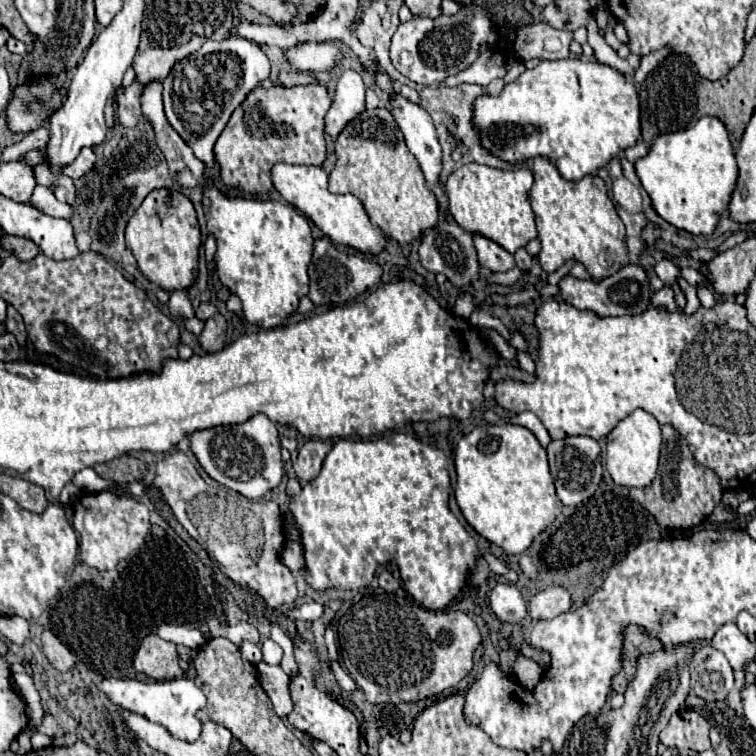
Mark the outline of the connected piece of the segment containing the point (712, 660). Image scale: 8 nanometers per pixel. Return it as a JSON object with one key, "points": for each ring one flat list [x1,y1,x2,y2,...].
{"points":[[701,646,689,662,691,690,705,702,725,700,733,688,733,670,725,656,713,646]]}

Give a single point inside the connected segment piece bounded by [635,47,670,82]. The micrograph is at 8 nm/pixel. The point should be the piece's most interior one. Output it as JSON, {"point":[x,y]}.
{"point":[649,62]}

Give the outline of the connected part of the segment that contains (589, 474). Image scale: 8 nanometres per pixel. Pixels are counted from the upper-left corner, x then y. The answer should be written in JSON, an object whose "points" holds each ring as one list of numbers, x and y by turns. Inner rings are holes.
{"points":[[571,436,571,438,561,438,561,440,553,440,547,446,547,454,549,454,549,466,551,466,551,476,555,480,555,488,557,488,557,498,561,504,565,506,579,506,581,502,585,502,587,498,591,498,601,482,601,462,599,462,599,454,601,454,601,446,597,440,589,438,589,436]]}

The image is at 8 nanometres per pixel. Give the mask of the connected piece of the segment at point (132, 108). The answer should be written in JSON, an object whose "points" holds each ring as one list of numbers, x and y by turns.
{"points":[[133,80,131,86,127,88,117,88,113,98,117,102,117,120,125,128,133,128,137,120,141,118,141,106,139,106,139,94,141,94,141,84]]}

